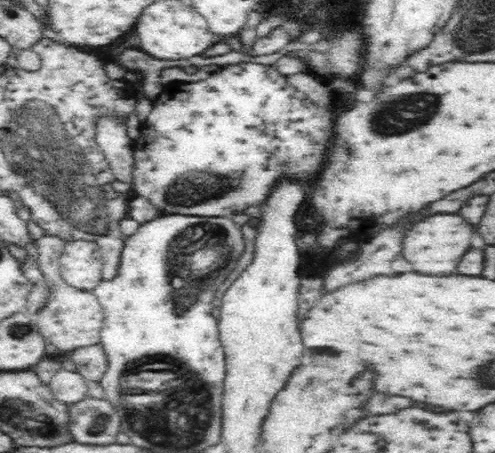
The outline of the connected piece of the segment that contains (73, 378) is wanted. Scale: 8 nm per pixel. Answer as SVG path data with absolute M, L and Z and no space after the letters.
M69 364L60 368L57 373L47 380L47 385L52 389L56 400L65 405L80 402L81 398L86 398L87 384L85 378L78 374Z

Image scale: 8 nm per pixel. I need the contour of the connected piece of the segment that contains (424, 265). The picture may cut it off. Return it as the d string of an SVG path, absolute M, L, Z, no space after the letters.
M436 214L415 224L407 228L401 238L402 258L412 264L412 270L422 274L456 274L460 258L470 248L470 238L474 232L472 226L454 214Z

